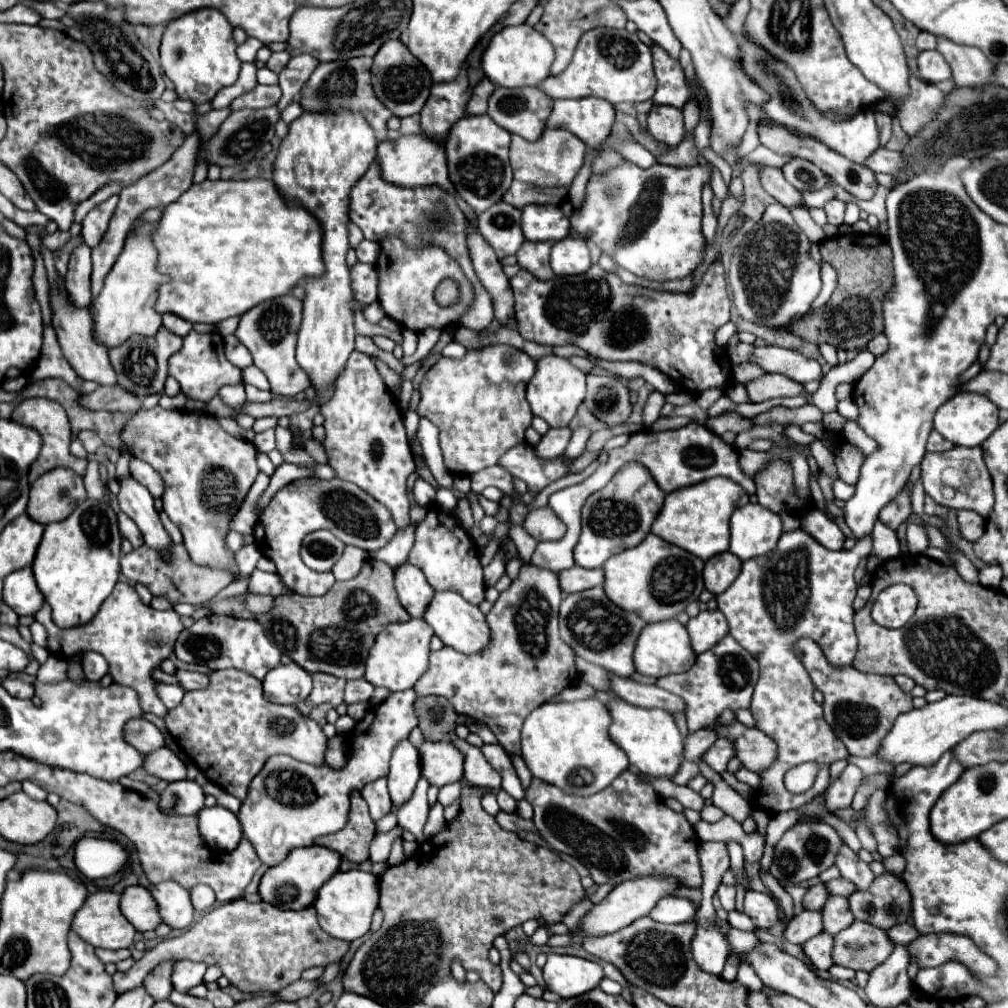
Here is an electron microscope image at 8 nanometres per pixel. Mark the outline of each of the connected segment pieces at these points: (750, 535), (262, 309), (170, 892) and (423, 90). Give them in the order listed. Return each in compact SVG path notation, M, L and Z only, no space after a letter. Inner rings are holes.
M747 503L735 509L731 517L731 547L729 551L741 561L769 553L781 537L781 519L777 513L761 507L759 503Z
M285 295L263 301L261 305L249 309L245 315L241 315L239 327L235 331L237 339L241 339L241 343L251 351L253 365L257 365L267 375L271 391L275 395L295 397L309 387L309 377L295 361L295 343L301 319L303 319L303 303L293 295Z
M163 881L151 887L151 895L159 905L159 915L171 929L185 929L193 923L193 905L189 891L177 883Z
M387 41L375 55L373 59L373 67L371 67L371 85L373 91L377 95L377 99L397 117L409 117L415 115L423 109L433 79L429 69L425 69L425 65L409 51L407 45L403 45L401 41Z

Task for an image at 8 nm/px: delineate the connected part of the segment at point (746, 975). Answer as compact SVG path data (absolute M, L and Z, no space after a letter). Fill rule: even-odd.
M743 961L740 964L736 980L742 985L745 985L749 991L761 991L761 989L763 989L763 983L761 983L761 979L757 977L755 969L753 969L753 967L751 967L747 961Z

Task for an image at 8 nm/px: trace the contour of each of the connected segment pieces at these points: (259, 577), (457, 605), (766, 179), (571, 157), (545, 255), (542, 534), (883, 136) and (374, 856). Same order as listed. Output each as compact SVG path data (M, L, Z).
M255 569L249 579L249 591L261 593L261 595L291 595L293 589L289 589L283 579L277 573L263 573Z
M435 591L423 619L433 627L435 635L449 647L461 651L461 653L477 653L481 647L489 643L489 627L485 625L485 615L479 611L479 607L469 605L461 595L455 591Z
M765 167L763 169L763 175L761 175L761 183L765 187L765 191L769 195L773 195L779 203L783 203L785 207L795 207L795 205L805 205L803 201L803 195L783 177L781 169L773 169L773 167Z
M545 129L537 141L525 141L523 137L511 137L509 159L513 167L513 177L523 183L531 183L537 187L567 187L573 177L581 169L585 161L587 147L573 133L565 129Z
M525 241L521 249L517 251L517 263L525 271L529 271L539 281L551 281L555 277L551 265L549 265L549 253L551 253L551 241L543 243L531 243Z
M537 509L529 511L523 519L521 527L535 539L535 541L557 541L565 535L565 523L549 509Z
M875 113L875 117L877 117L877 129L879 129L881 147L885 147L889 137L891 137L891 117L883 115L883 113Z
M395 827L393 831L389 833L377 833L375 839L373 839L373 845L371 845L371 861L373 863L381 863L381 861L387 861L389 857L389 851L391 851L391 843L403 833L403 827Z

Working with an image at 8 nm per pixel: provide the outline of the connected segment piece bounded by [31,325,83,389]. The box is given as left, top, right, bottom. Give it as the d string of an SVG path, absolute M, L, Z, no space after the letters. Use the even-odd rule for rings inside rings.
M51 325L45 327L45 331L43 331L43 351L41 351L41 357L37 361L37 367L33 369L31 375L35 379L57 377L57 379L63 379L73 389L79 389L81 383L83 383L83 379L77 377L75 369L65 361L61 349L59 349L59 343L57 343L55 331L53 331Z

